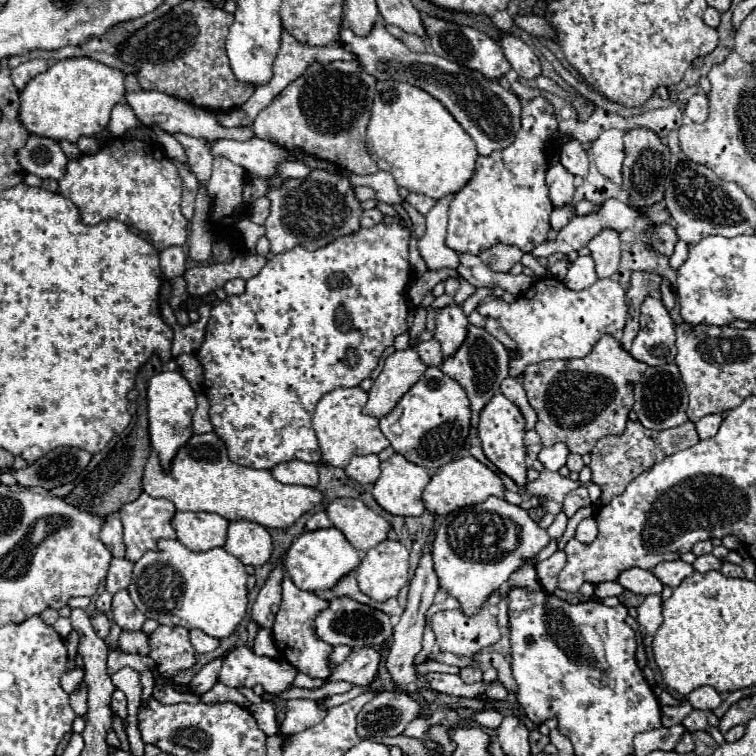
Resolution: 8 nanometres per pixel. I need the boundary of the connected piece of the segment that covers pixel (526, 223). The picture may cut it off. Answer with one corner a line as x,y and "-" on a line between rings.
536,96
528,100
522,106
522,128
518,130
514,142
498,150
490,156
478,156
476,170
472,174
472,180
454,196
448,210
448,236
446,244
456,252
468,252
468,254
480,254
482,250
488,250
494,244
514,244
524,252
530,252
538,244
542,244
550,230
550,214
554,210
548,186
546,186
546,172
548,172
548,154
552,148
552,142
558,134
558,122
552,104
544,96

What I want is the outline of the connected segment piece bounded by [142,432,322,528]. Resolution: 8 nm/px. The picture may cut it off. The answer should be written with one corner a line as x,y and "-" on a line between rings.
194,434
178,454
168,472
164,472
158,454
152,450
144,468
144,488
154,498
170,500
180,512
214,512
226,520
250,520
264,528
288,528
304,512
320,504
322,494
308,486
288,486
272,478
270,470
244,468
228,460
224,442
214,434

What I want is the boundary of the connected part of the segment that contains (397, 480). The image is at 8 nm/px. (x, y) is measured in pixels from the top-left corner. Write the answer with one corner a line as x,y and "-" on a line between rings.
392,454
380,464
380,478
374,484
374,500
396,516
422,516
422,490
430,482
426,468
408,462
402,454

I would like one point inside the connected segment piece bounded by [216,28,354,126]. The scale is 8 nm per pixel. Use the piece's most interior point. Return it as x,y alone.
293,59

